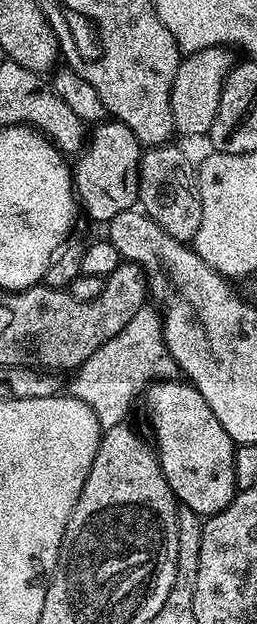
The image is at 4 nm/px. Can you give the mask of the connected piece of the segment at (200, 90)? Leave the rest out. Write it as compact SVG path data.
M216 45L203 51L195 51L182 56L181 65L171 87L171 119L173 128L185 137L204 138L215 123L215 111L219 111L219 99L229 77L229 71L235 64L232 48Z

